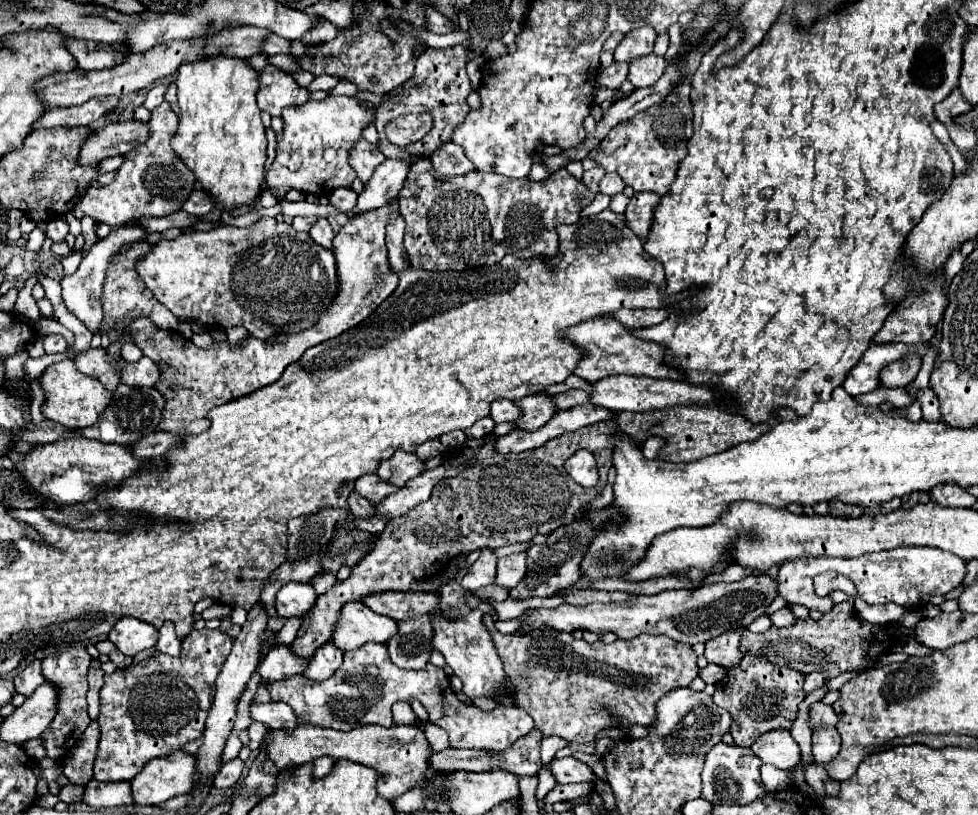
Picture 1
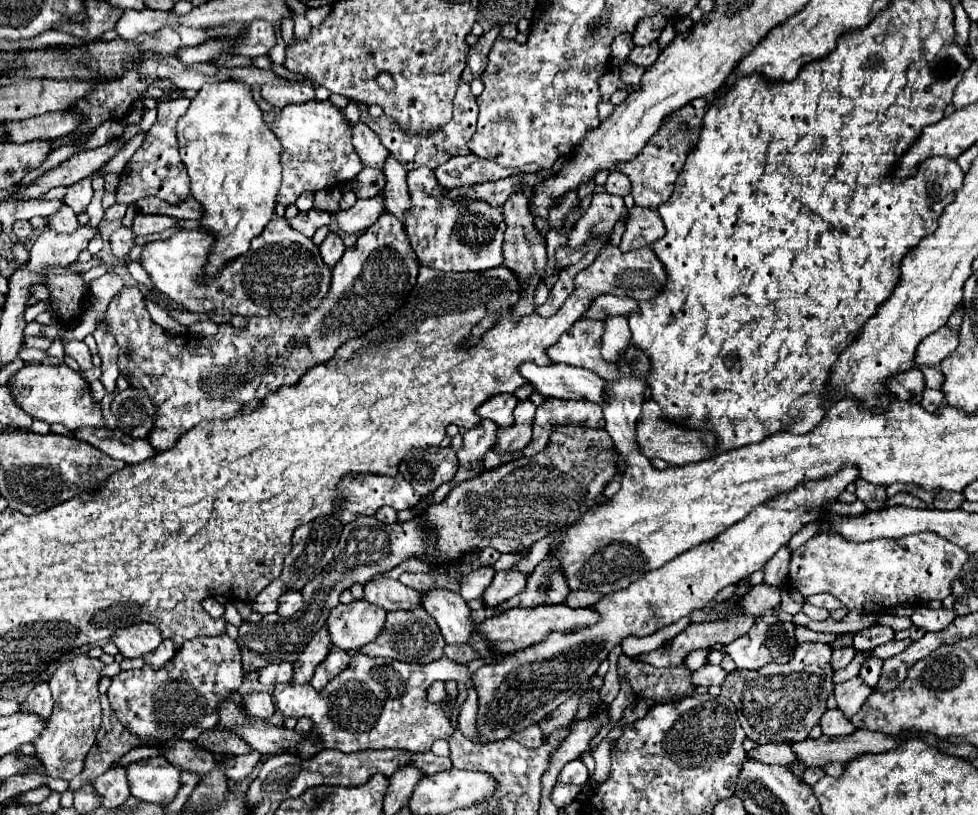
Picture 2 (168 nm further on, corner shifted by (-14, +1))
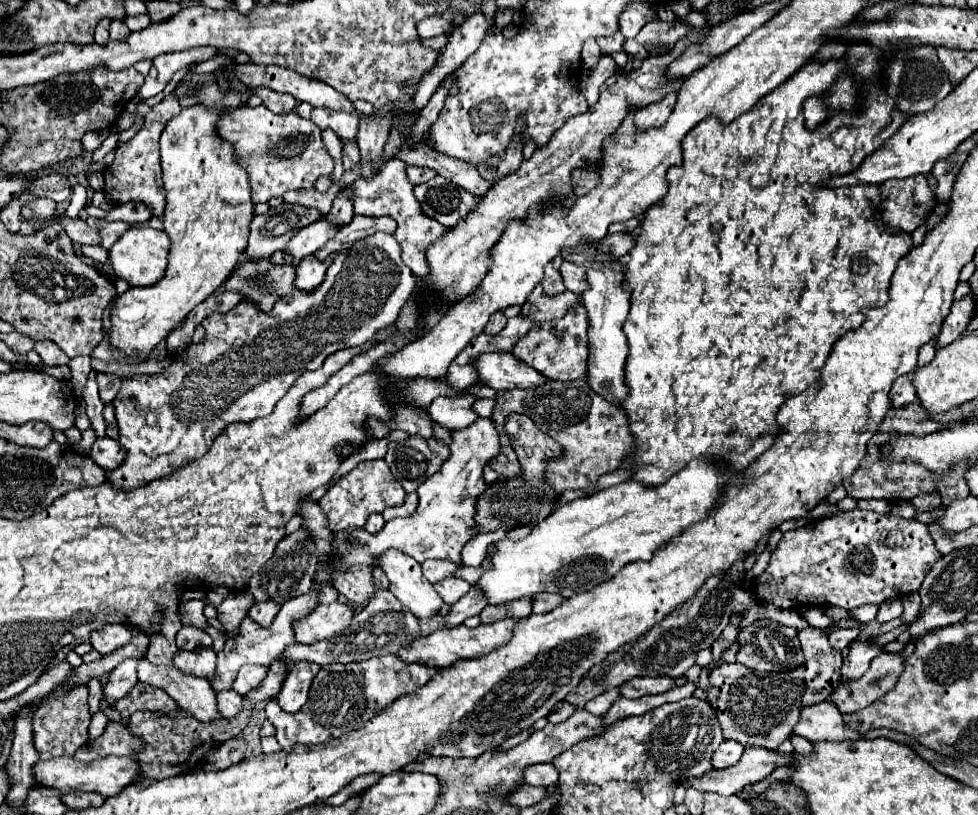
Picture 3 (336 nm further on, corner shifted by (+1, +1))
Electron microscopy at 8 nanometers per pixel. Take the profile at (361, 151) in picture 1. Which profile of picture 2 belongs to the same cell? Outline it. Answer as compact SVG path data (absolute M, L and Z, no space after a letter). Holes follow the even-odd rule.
M357 123L353 129L353 147L361 159L361 163L367 167L375 167L375 169L383 169L389 153L387 149L383 149L383 143L379 141L379 137L365 125L365 123Z

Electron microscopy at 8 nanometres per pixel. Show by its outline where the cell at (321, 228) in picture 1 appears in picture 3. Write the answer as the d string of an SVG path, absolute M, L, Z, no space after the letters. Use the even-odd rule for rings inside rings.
M308 255L296 267L294 289L310 293L312 289L316 289L324 281L324 275L326 275L326 265L320 263L318 259L314 259L312 255Z

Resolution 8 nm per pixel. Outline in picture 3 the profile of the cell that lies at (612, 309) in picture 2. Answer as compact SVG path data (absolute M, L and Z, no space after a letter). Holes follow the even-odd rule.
M536 285L536 289L530 293L526 303L522 305L520 313L534 323L544 323L544 321L564 317L566 309L574 307L576 303L580 303L578 295L574 295L570 291L564 291L564 293L550 297L550 295L544 295L542 285Z

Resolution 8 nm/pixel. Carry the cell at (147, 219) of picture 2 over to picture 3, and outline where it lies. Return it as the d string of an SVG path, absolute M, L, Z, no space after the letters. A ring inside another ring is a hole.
M112 221L112 223L104 225L104 227L100 227L100 231L98 231L98 233L100 233L100 237L102 237L102 239L100 239L100 241L102 241L100 245L102 245L104 249L110 249L110 247L112 247L112 243L116 241L116 237L120 237L120 235L124 233L124 229L128 229L128 225L118 223L118 221L116 221L116 223Z

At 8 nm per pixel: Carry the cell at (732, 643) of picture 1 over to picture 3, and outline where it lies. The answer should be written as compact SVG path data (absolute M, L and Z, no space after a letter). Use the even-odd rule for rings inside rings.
M762 619L762 621L752 623L750 627L744 627L738 639L740 639L742 649L736 659L754 671L788 671L788 669L796 669L804 665L806 661L800 649L798 631L794 627L786 627L770 619Z

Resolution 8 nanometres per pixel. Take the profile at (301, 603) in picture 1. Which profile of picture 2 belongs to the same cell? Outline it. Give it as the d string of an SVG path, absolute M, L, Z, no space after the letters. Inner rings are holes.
M287 591L279 599L277 613L281 617L293 617L301 607L303 607L303 595L301 595L301 591Z

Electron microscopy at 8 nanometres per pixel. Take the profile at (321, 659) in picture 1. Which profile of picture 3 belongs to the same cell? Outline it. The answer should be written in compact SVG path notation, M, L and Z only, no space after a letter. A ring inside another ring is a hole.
M296 663L292 665L290 673L286 675L284 683L282 683L282 689L276 697L278 705L288 711L288 713L298 713L302 709L302 705L306 703L306 697L308 697L308 689L310 689L310 683L314 679L318 671L318 665L314 663Z

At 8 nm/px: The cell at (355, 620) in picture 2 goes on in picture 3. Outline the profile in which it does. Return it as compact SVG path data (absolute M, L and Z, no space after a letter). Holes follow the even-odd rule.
M338 601L330 605L318 605L308 617L304 617L304 621L296 621L296 641L310 645L330 639L334 633L340 633L350 625L352 615L354 611Z

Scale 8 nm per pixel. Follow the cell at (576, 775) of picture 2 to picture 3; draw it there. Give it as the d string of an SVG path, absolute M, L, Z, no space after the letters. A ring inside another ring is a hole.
M552 763L530 765L528 769L524 769L524 783L536 785L536 787L548 787L548 785L554 785L556 781L558 781L558 771L554 769Z

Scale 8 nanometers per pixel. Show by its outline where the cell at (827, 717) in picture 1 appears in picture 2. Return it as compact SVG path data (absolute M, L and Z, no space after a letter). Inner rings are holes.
M853 677L853 679L835 687L837 707L843 711L843 715L847 719L851 719L861 709L861 705L865 703L865 699L869 695L871 695L871 689L859 677Z

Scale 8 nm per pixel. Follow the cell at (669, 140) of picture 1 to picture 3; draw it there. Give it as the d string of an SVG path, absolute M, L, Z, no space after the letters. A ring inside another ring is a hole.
M668 93L668 97L664 97L664 101L658 101L656 105L646 105L644 109L638 109L634 115L634 121L636 121L636 125L640 125L640 129L660 127L670 117L674 105L676 105L676 93Z

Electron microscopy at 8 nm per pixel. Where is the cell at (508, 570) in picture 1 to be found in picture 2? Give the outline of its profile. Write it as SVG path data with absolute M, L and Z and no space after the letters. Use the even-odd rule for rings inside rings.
M513 569L497 571L491 585L483 593L483 601L487 607L495 607L511 599L513 595L521 593L525 589L525 583L527 583L527 575L521 571L513 571Z

